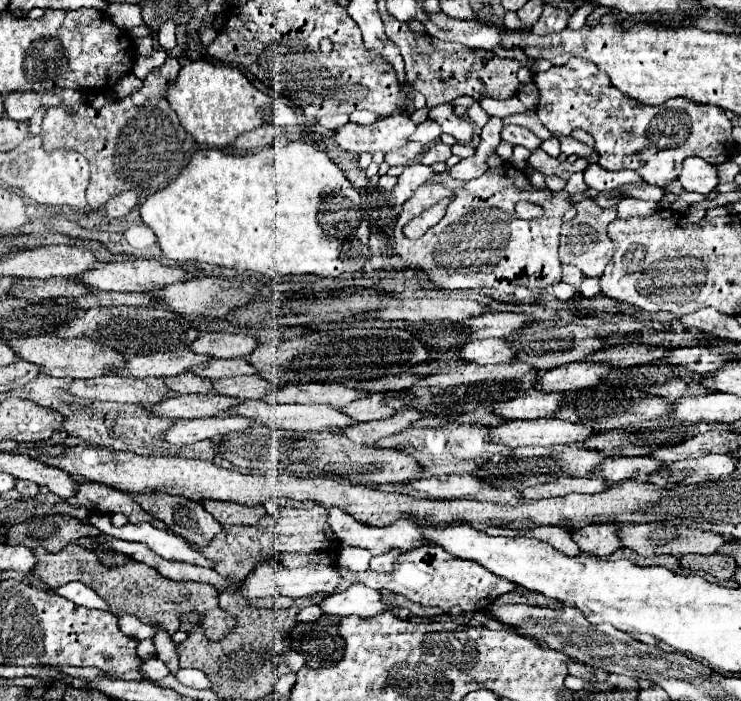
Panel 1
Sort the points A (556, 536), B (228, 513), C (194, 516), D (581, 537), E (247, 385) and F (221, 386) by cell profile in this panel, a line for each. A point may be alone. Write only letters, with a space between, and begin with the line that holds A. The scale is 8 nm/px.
A
B
C
D
E F

